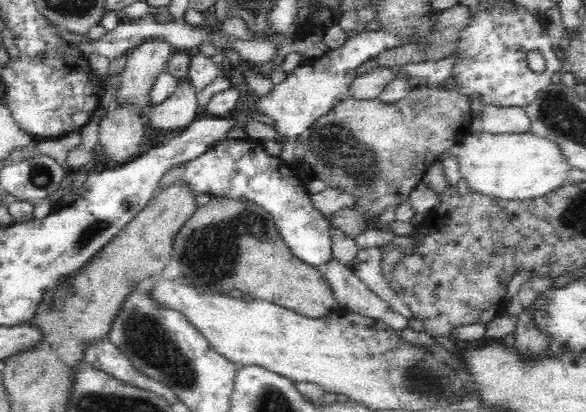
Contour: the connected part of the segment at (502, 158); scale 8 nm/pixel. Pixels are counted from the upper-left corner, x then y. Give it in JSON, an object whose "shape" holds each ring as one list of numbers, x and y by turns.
{"shape":[[529,131,519,134,467,133,454,150,460,177,472,193,502,200,527,200,561,185,569,167,559,147]]}

